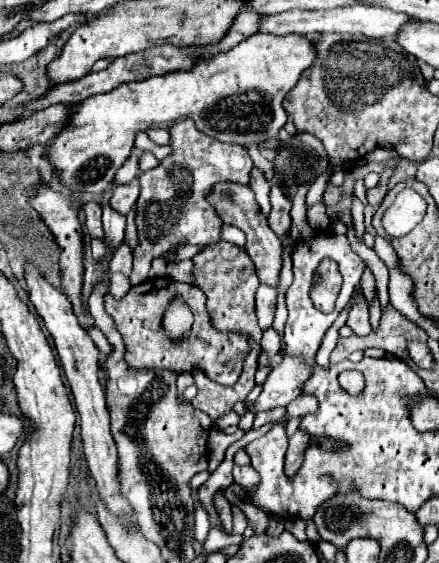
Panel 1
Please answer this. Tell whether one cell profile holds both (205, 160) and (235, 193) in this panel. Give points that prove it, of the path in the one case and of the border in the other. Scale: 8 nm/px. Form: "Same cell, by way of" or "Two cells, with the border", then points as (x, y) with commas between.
Two cells, with the border (208, 204), (206, 195), (216, 183), (227, 181), (249, 185)

